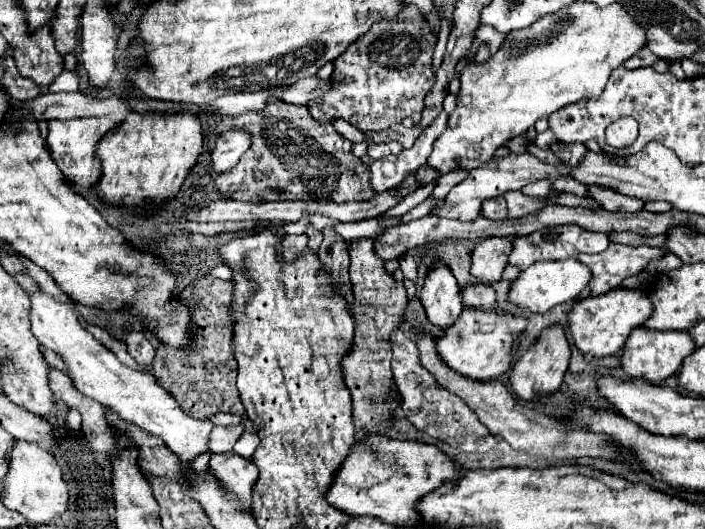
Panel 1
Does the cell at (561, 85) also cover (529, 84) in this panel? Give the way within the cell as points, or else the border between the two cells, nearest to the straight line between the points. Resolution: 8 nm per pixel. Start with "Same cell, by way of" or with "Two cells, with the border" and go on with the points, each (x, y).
Same cell, by way of (561, 83), (552, 81)

